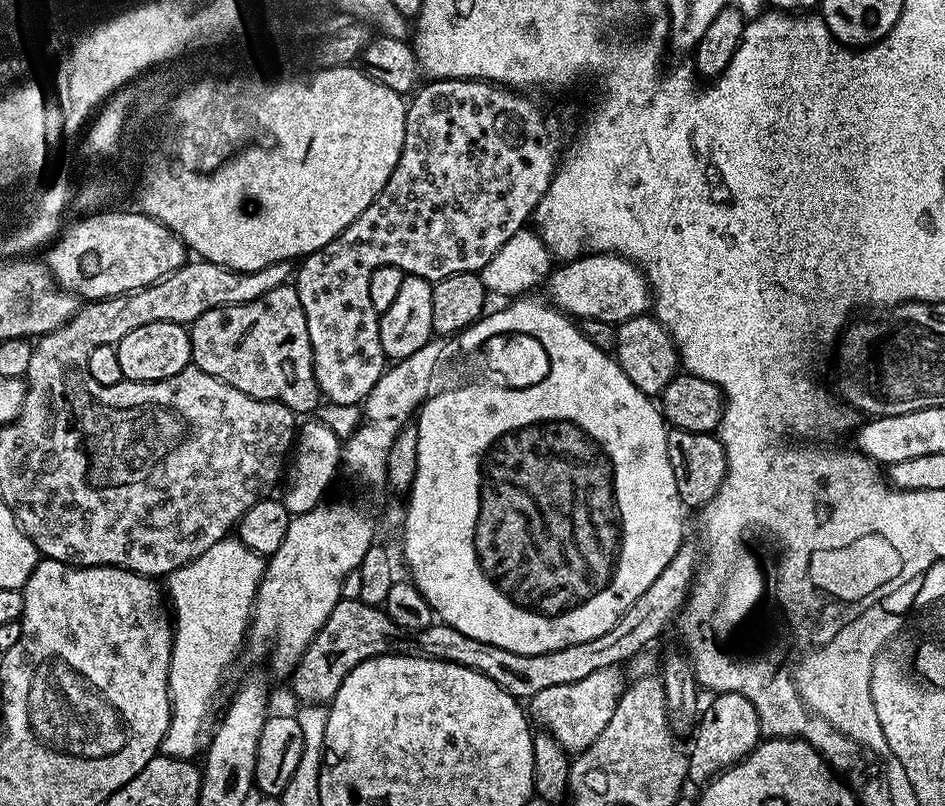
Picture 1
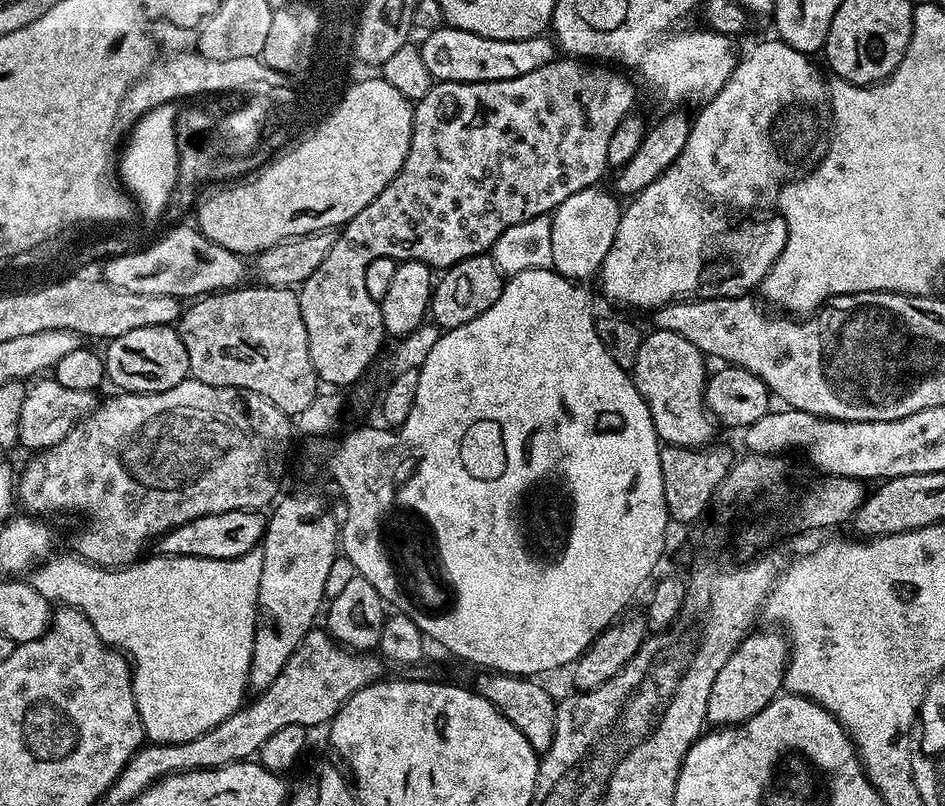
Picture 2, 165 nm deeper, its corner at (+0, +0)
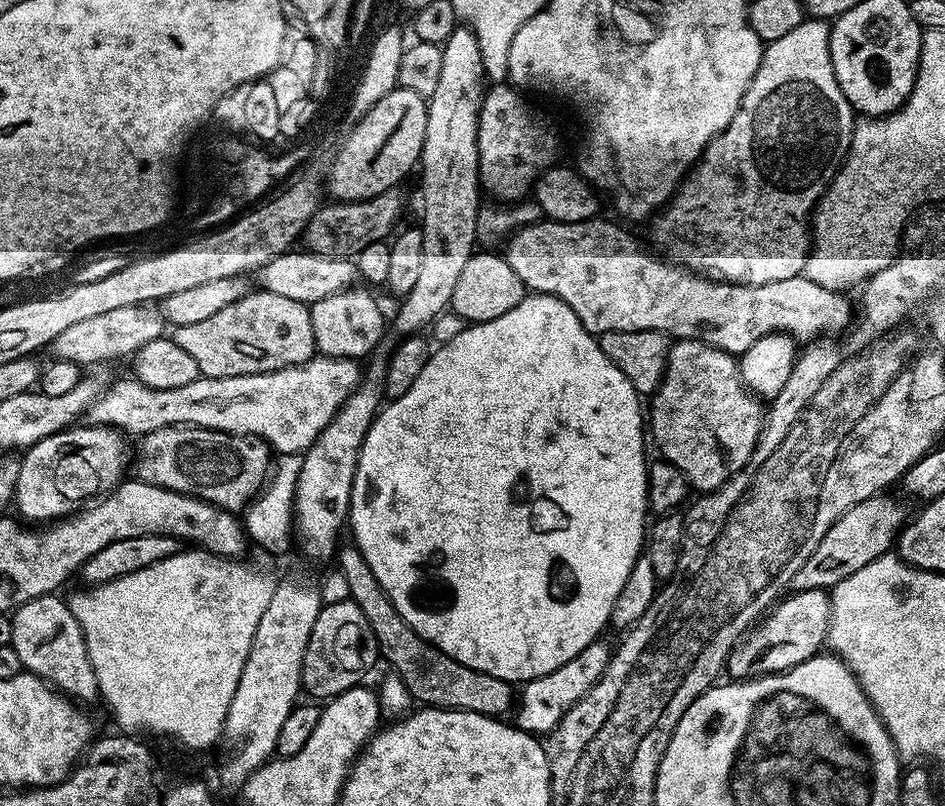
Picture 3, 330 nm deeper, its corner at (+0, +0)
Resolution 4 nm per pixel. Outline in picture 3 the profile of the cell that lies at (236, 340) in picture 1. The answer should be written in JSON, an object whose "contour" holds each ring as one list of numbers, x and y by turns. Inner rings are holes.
{"contour":[[249,290,245,296,238,298,238,302,230,302,230,306,218,310,218,314,202,322,193,322,191,326,176,328,174,339,178,346,182,346,182,350,186,350,186,354,190,354,190,358,194,358,194,362,198,362,200,375,210,378,277,372,283,368,305,364,317,355,309,305,263,290]]}

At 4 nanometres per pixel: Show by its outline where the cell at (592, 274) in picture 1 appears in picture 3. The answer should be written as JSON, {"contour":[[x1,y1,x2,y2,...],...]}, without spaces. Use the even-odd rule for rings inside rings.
{"contour":[[808,18,798,30,767,41,764,57,730,126,708,143,702,159,655,217,655,247,661,253,669,252,664,254,675,263,701,274,717,268,719,275,747,284,782,282,782,278,803,273,810,251,810,217,848,155,854,127,852,107,834,74,829,31,823,19]]}

